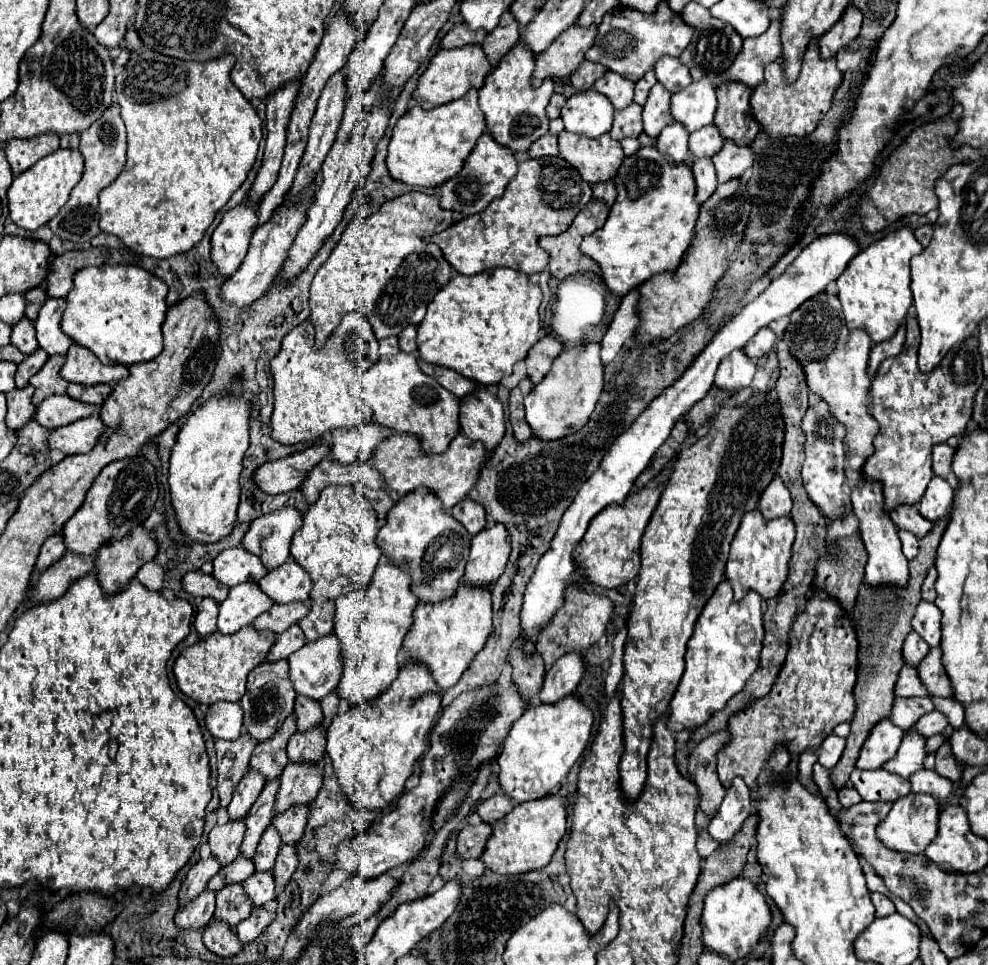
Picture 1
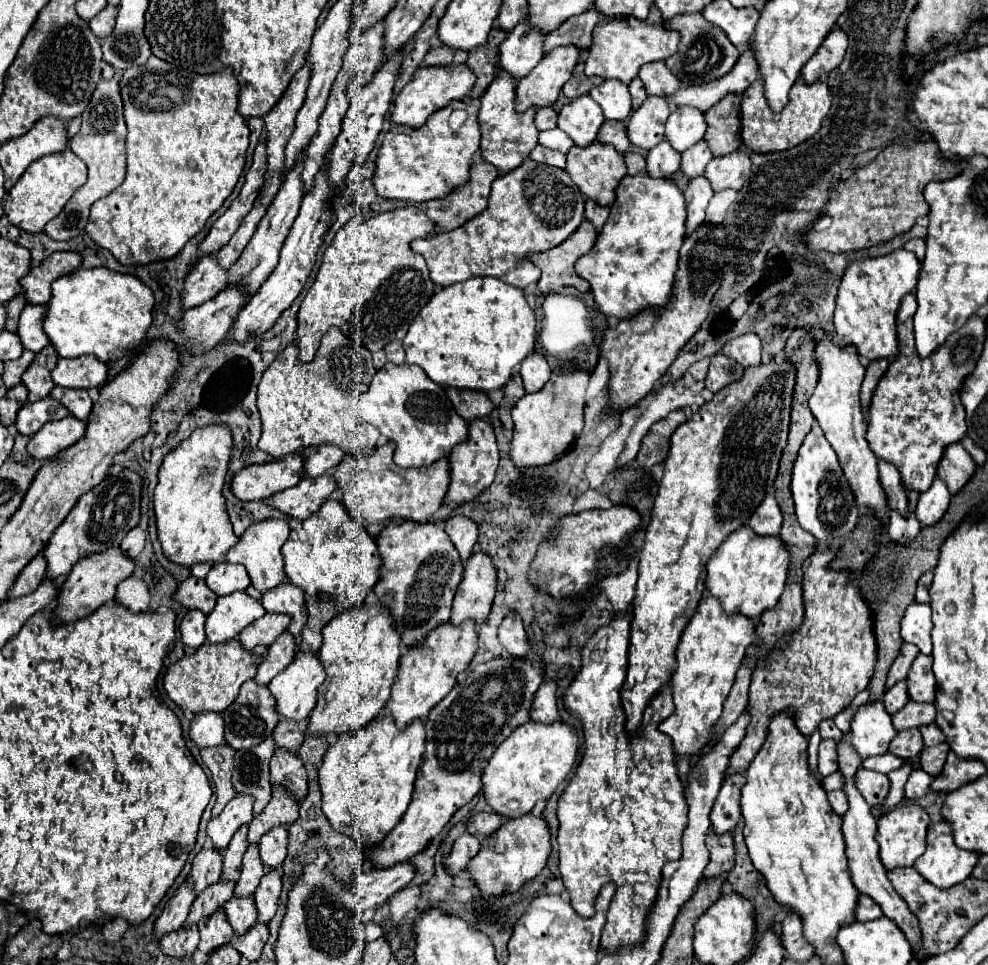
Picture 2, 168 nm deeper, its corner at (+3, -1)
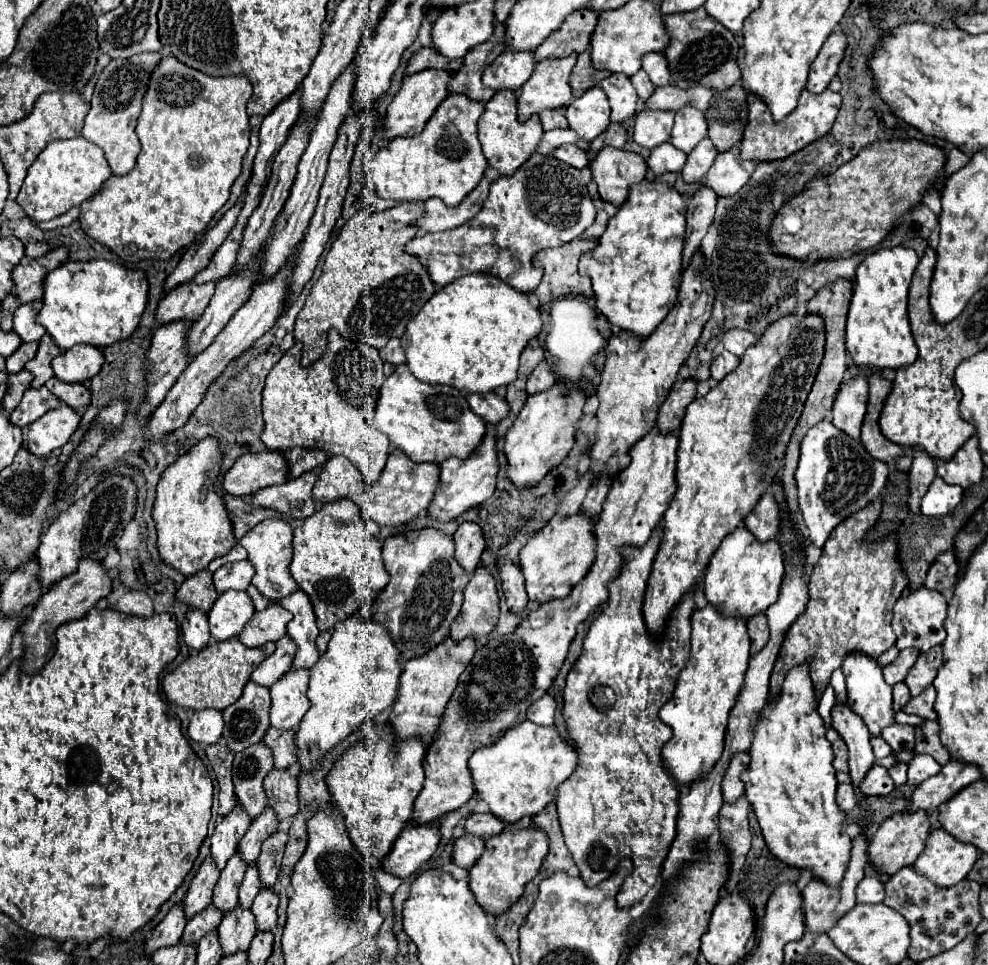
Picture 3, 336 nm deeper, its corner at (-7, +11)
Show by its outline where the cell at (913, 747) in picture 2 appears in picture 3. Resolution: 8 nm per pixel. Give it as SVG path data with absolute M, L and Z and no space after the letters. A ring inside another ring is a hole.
M892 724L886 726L880 732L880 738L884 738L888 742L888 746L892 746L894 752L912 752L914 750L914 728L906 726L906 724Z

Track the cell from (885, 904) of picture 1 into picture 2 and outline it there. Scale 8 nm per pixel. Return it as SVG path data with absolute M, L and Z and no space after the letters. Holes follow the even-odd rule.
M860 894L858 898L858 910L856 910L856 920L858 922L870 922L882 916L882 908L866 894Z

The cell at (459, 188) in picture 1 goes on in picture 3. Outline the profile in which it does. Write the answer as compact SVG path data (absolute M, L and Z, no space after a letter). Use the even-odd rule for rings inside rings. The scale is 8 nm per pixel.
M482 178L480 184L454 208L448 208L438 198L430 198L424 202L424 216L412 222L412 226L416 226L420 232L442 232L442 230L458 228L478 214L484 198L488 196L488 188L490 188L490 180Z

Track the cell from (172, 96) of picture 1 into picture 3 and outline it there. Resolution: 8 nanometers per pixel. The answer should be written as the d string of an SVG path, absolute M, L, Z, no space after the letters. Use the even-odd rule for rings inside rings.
M164 56L162 62L158 64L158 68L152 72L150 76L150 86L148 86L148 92L144 96L144 106L142 106L142 114L138 118L138 128L136 128L136 134L142 142L142 152L138 154L136 158L136 166L132 172L124 174L124 176L110 176L108 182L92 196L88 198L86 202L80 204L80 226L82 230L94 238L96 242L100 242L102 246L110 248L114 254L118 254L124 262L140 262L140 260L170 260L180 248L186 248L194 242L196 234L202 232L210 220L214 218L214 214L226 204L228 196L230 196L230 186L234 184L234 180L240 176L240 170L242 170L242 158L246 154L246 148L248 148L248 136L250 136L250 126L248 126L248 114L246 114L246 102L250 100L252 96L252 84L248 78L244 76L232 76L232 78L212 78L212 76L206 76L190 66L184 66L182 62L178 62L174 56Z

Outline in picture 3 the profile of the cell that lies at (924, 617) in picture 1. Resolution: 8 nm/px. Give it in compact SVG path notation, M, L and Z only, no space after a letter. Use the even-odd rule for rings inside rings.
M920 588L914 590L912 594L908 592L902 594L894 604L894 620L892 620L892 628L896 632L896 648L898 650L916 648L920 652L928 652L932 646L940 646L946 638L946 630L944 630L946 608L948 608L946 598L936 590Z

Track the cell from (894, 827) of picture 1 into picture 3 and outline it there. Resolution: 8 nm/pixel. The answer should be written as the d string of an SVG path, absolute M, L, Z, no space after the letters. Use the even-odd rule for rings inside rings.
M918 810L914 814L910 812L900 812L894 814L892 818L884 820L880 824L880 828L876 830L876 834L870 838L870 846L868 846L868 866L878 874L878 876L892 876L898 870L902 870L904 866L912 866L916 862L916 858L924 852L926 848L926 838L928 838L928 830L930 830L930 822L926 812Z

